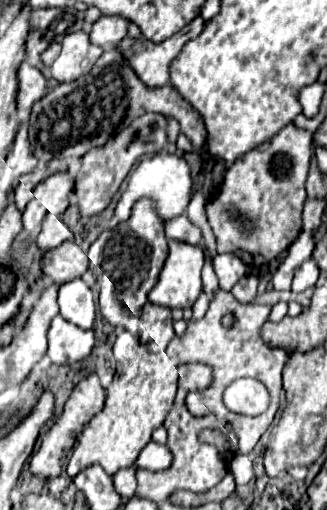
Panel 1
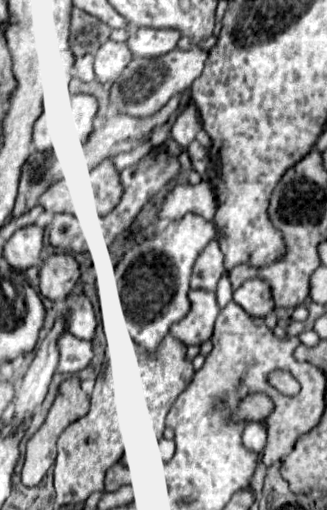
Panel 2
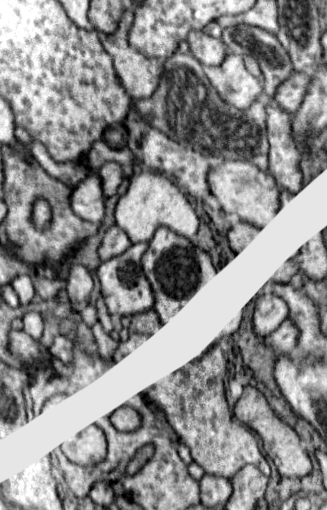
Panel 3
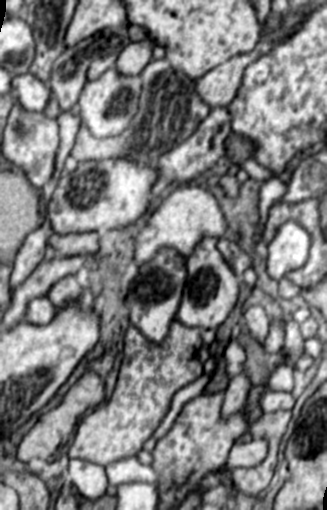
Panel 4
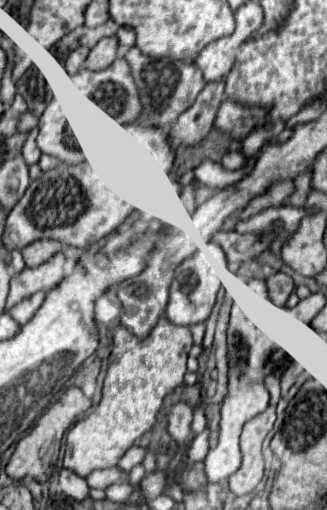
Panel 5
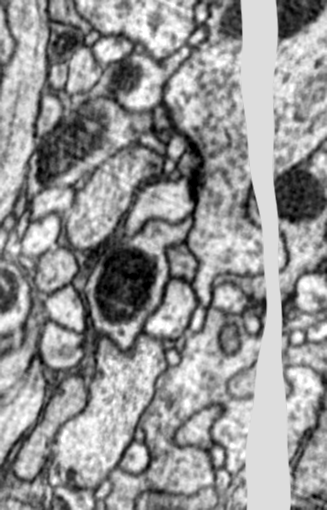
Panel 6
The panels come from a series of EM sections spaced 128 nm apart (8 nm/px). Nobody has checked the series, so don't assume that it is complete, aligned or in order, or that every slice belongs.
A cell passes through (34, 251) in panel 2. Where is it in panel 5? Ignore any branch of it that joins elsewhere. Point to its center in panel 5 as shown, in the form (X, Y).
(75, 207)

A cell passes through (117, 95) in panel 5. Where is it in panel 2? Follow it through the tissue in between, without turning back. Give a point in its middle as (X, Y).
(112, 59)

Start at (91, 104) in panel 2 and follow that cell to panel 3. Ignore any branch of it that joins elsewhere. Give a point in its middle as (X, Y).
(288, 95)

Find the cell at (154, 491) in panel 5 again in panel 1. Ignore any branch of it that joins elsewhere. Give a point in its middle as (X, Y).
(124, 481)

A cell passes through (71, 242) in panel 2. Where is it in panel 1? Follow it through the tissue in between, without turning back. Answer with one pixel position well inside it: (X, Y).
(102, 170)

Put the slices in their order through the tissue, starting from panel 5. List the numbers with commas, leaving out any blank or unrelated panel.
5, 4, 3, 1, 6, 2

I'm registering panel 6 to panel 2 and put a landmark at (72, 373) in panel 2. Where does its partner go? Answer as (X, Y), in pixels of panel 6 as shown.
(70, 370)

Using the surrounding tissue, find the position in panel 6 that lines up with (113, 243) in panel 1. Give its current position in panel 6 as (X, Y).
(111, 266)

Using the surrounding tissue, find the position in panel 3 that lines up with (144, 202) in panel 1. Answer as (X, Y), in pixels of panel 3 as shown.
(162, 216)

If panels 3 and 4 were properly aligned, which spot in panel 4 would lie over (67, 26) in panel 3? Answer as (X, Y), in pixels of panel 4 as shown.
(285, 45)

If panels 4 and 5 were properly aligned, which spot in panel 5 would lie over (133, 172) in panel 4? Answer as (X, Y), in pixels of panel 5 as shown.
(93, 191)

